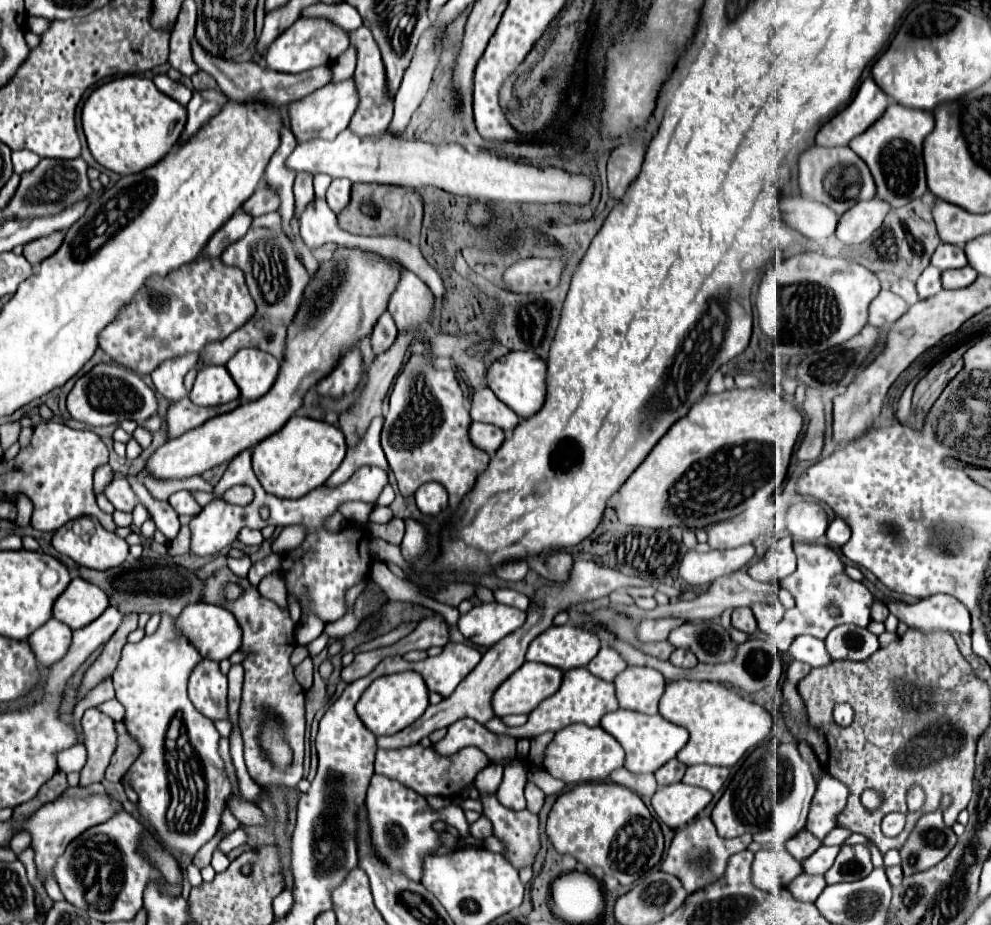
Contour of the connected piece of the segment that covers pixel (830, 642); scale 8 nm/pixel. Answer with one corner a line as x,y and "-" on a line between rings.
839,625
825,639
831,659
863,661
879,649
879,641
873,633
857,625

